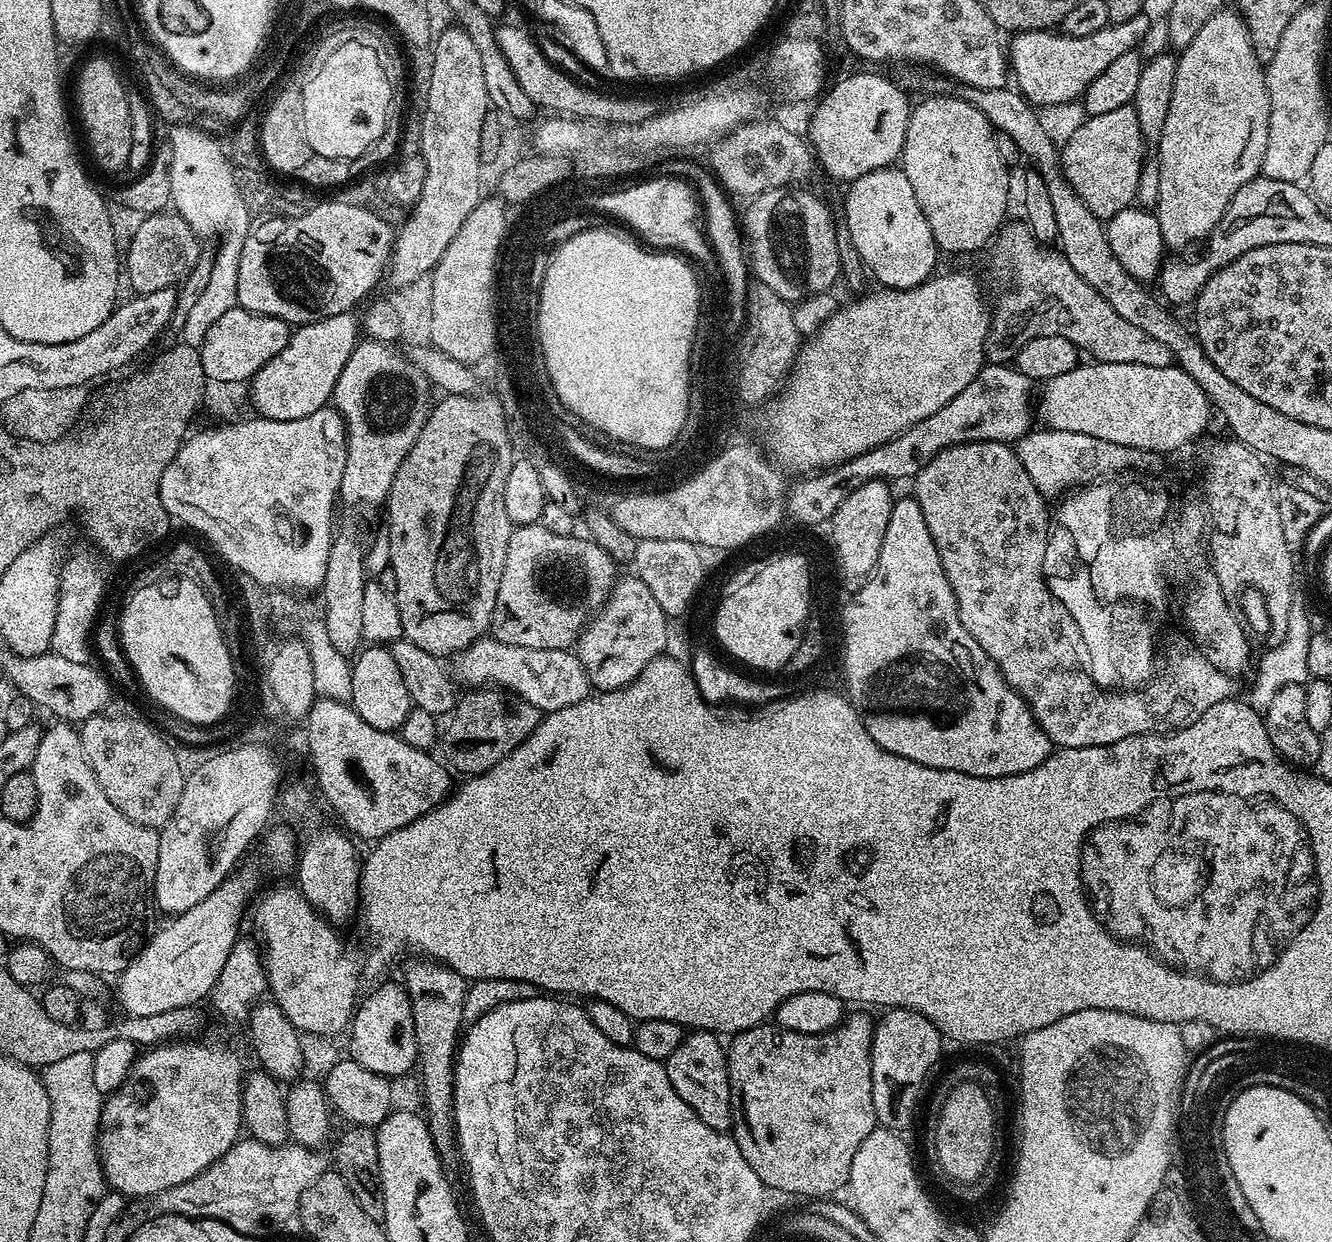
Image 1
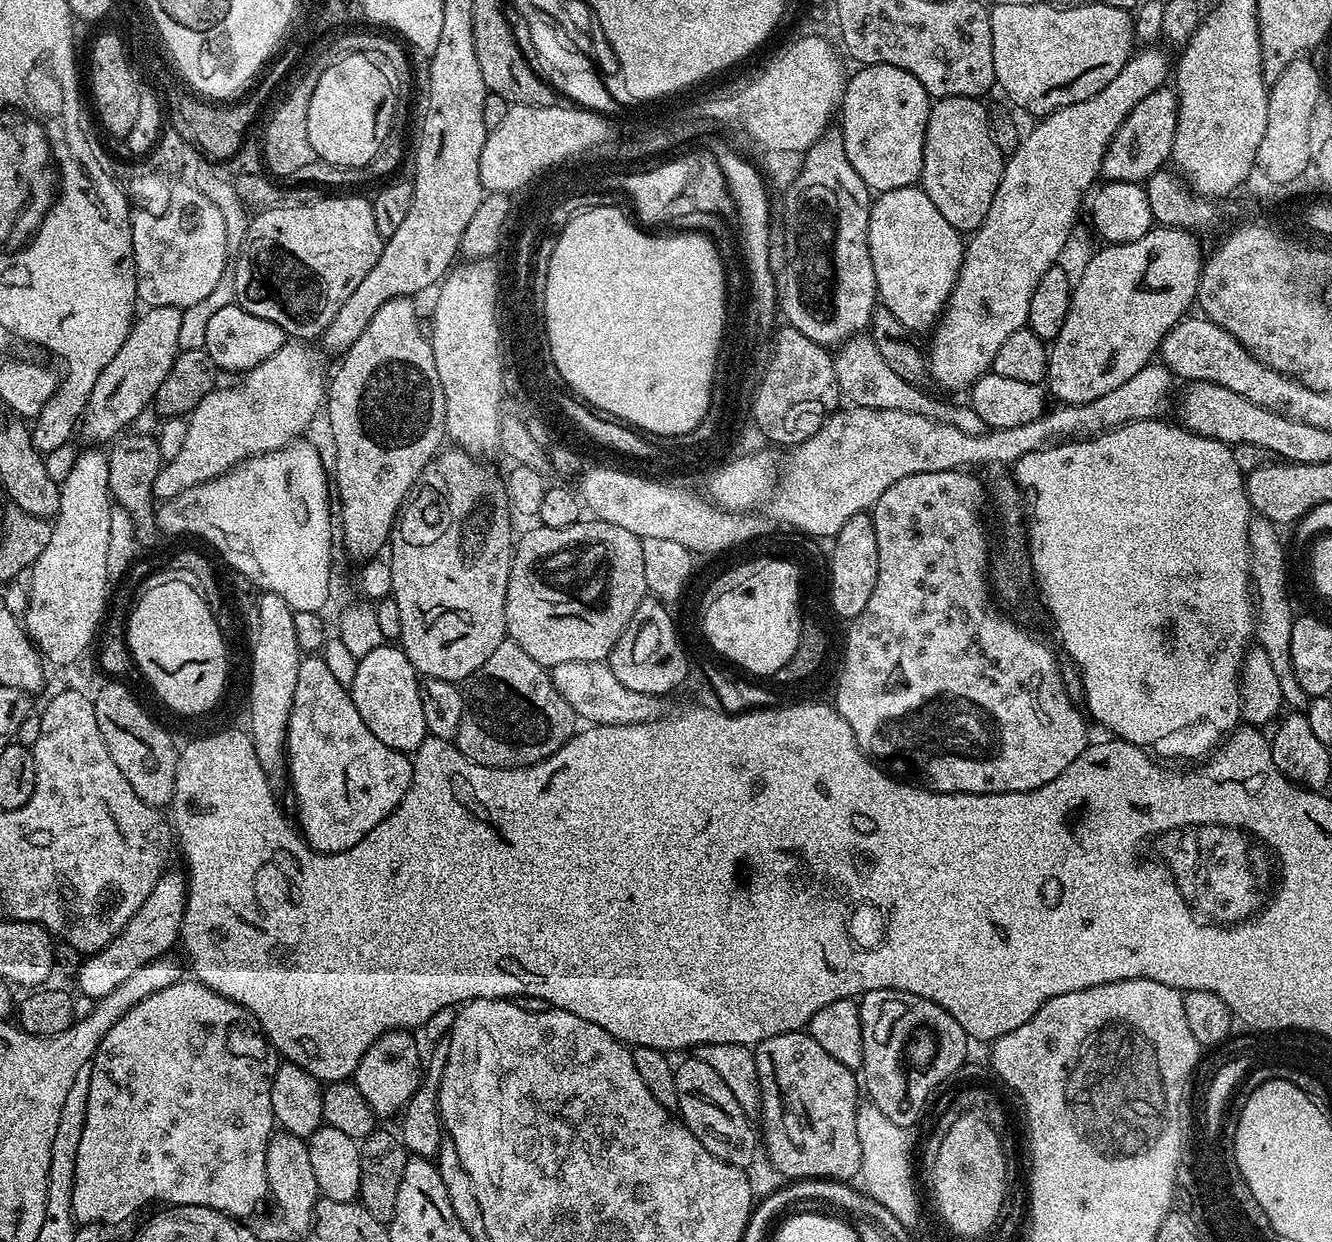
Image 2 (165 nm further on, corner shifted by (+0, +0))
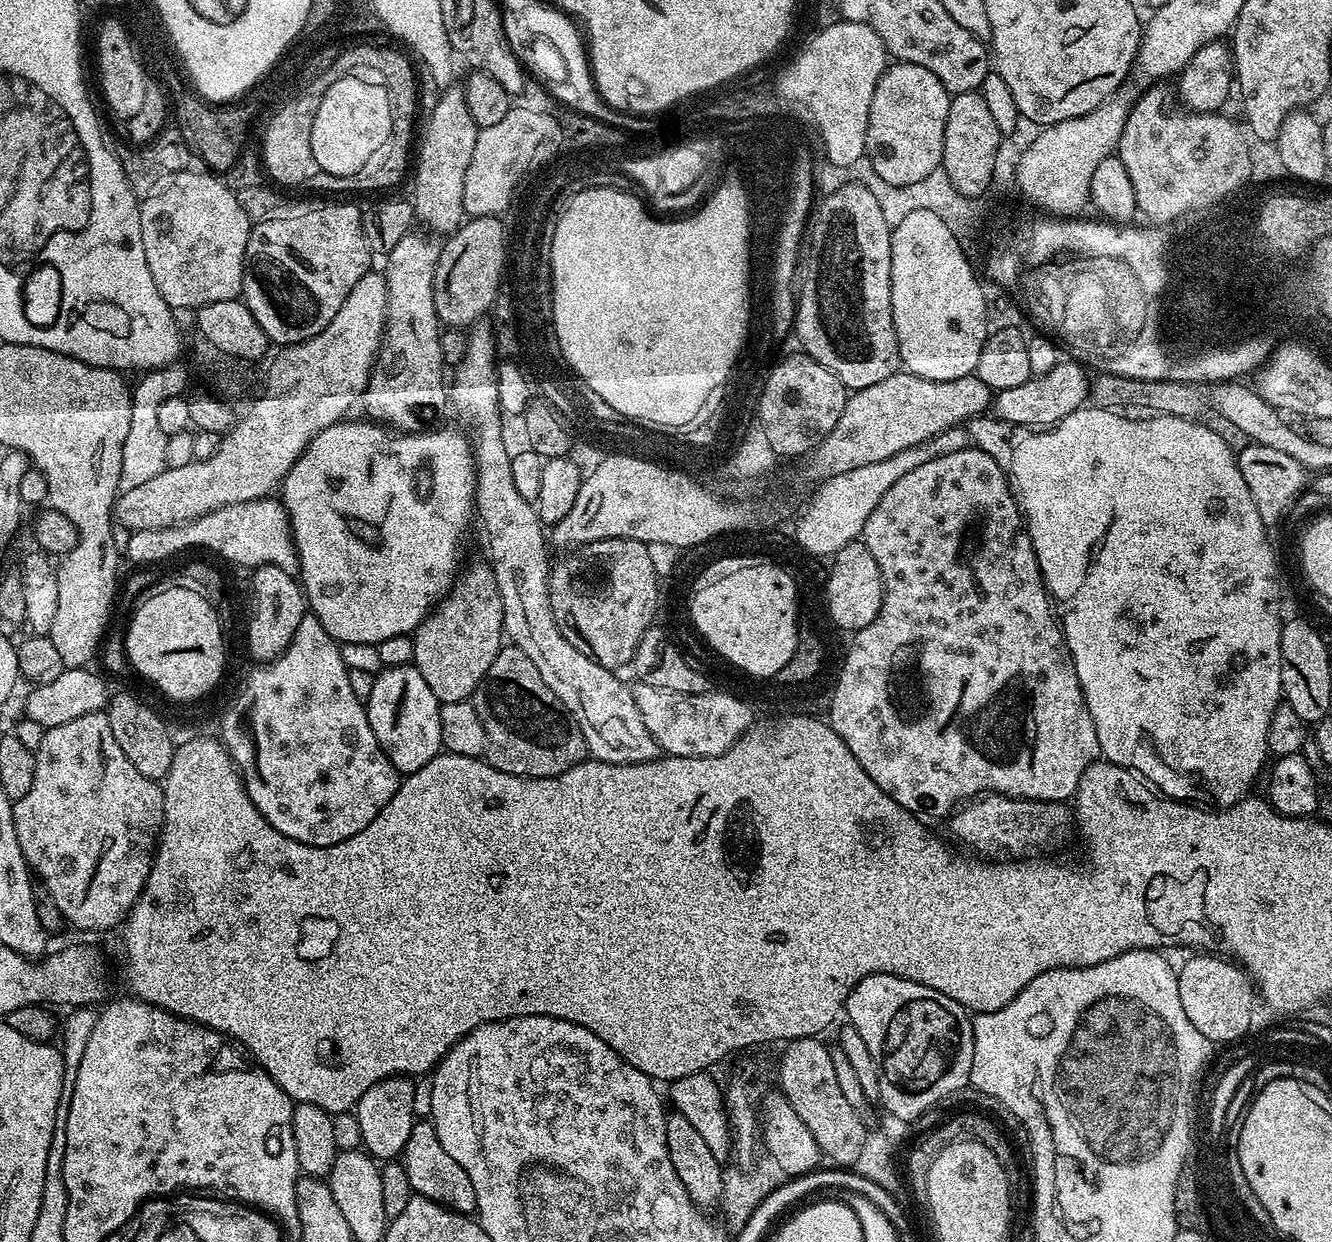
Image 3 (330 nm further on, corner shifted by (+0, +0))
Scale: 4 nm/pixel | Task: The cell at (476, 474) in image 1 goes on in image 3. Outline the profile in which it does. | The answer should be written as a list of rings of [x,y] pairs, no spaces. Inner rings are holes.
[[[487,563],[472,564],[459,573],[447,596],[431,609],[424,621],[411,633],[413,642],[413,658],[411,663],[426,678],[426,686],[434,690],[441,704],[468,700],[476,692],[482,682],[486,670],[498,658],[502,645],[505,643],[504,615],[502,614],[502,598],[498,594],[498,582],[494,578],[491,567]]]

